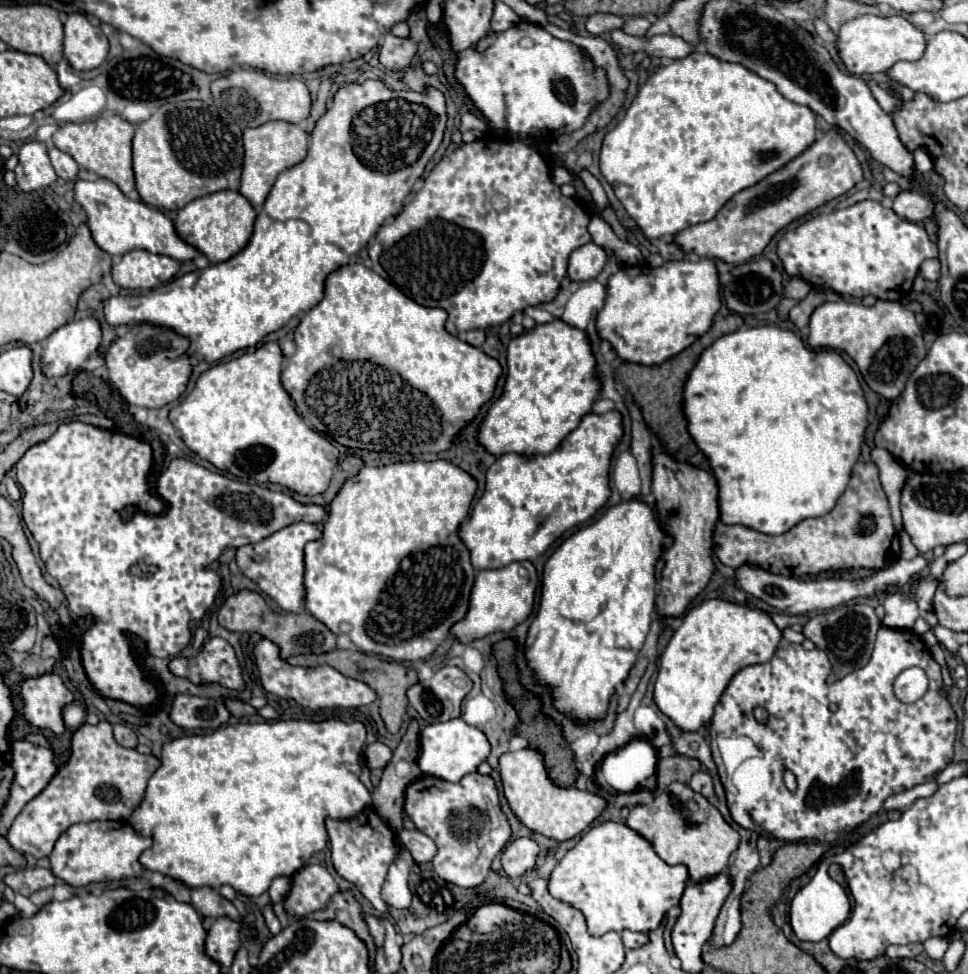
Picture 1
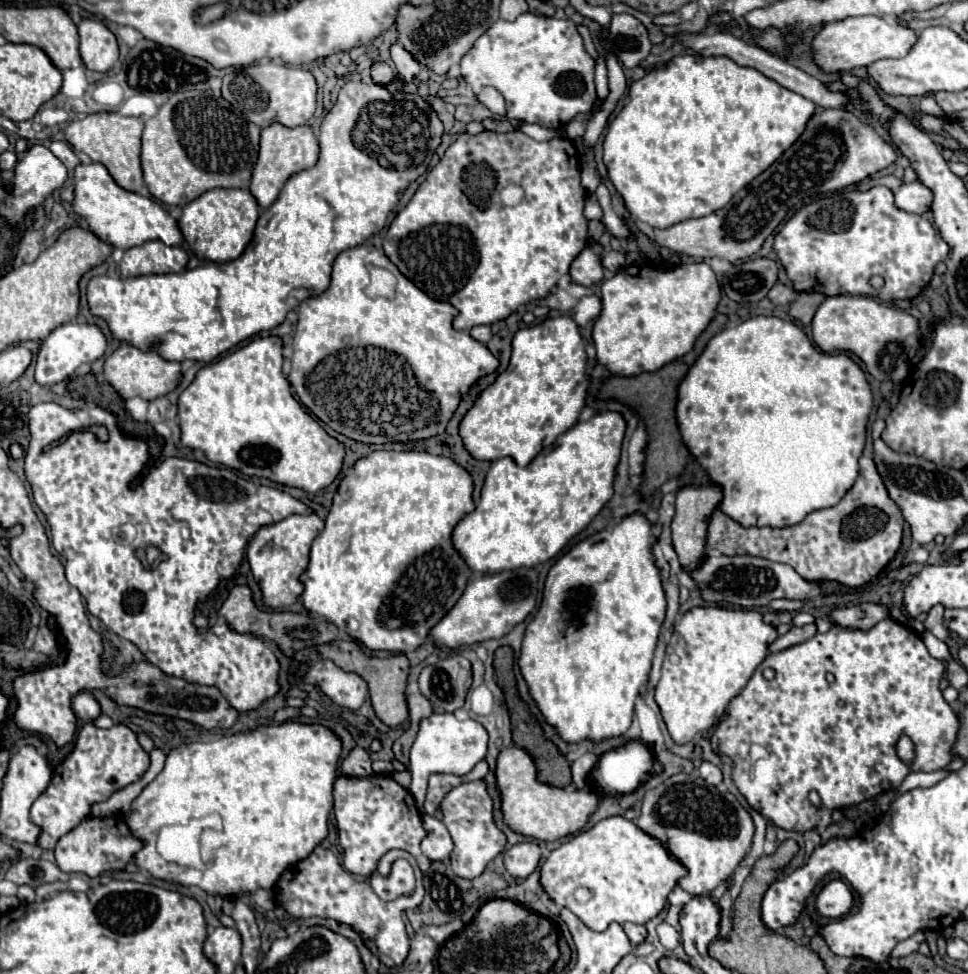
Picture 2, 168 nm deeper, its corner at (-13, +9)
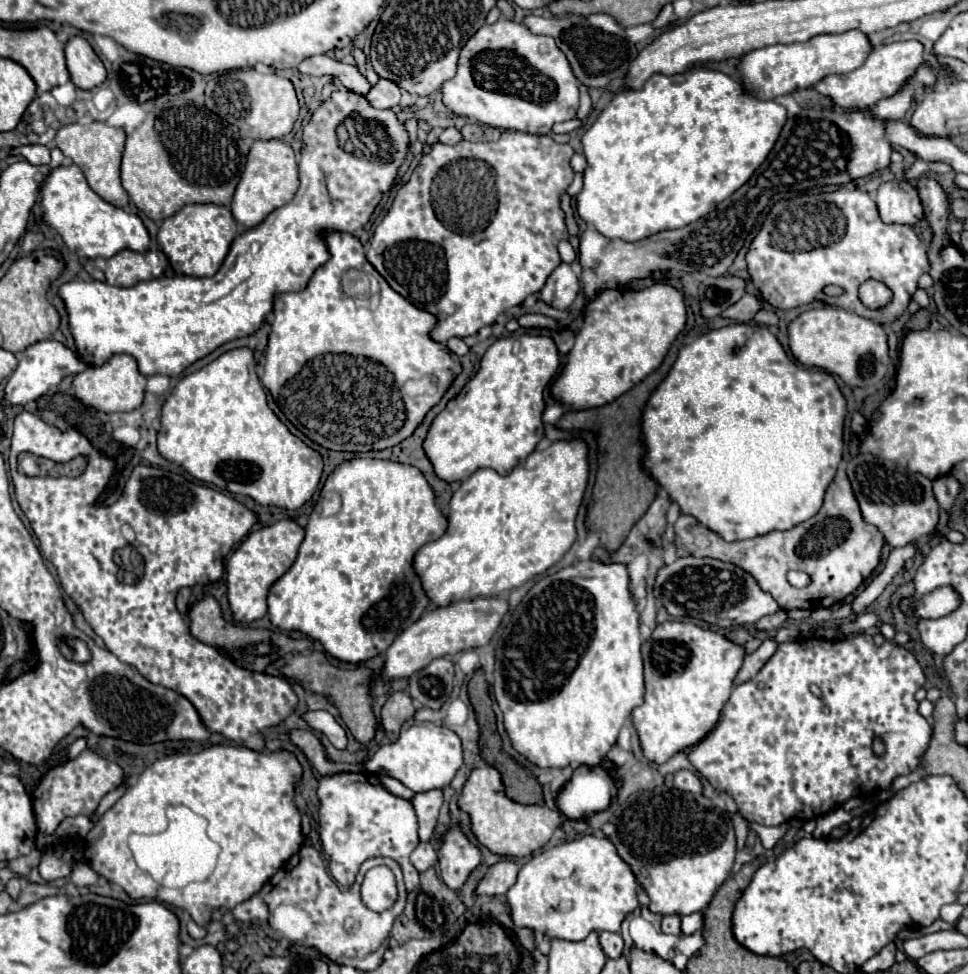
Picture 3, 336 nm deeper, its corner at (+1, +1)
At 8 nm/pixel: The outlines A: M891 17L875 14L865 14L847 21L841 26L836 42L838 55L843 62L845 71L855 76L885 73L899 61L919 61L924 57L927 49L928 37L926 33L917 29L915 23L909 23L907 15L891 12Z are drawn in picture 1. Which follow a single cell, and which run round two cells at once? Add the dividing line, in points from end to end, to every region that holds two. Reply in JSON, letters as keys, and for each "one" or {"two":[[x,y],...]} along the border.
{"A":"one"}

